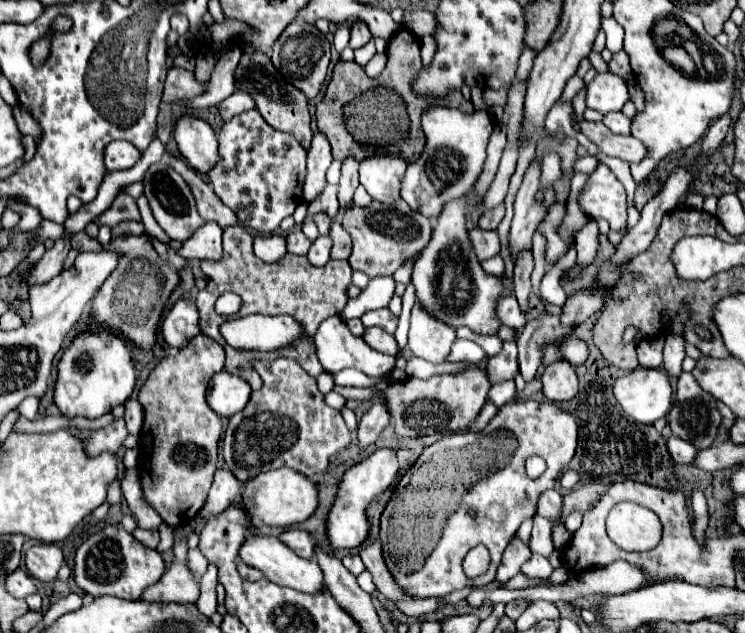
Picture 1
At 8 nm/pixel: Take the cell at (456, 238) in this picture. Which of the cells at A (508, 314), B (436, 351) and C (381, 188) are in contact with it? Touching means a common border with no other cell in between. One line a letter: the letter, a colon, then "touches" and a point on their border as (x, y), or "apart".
A: touches (497, 313)
B: touches (435, 318)
C: apart

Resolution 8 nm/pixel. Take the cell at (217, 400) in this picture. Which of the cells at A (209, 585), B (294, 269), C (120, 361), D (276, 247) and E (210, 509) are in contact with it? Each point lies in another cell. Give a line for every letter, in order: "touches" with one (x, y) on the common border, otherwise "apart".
A: apart
B: touches (240, 377)
C: apart
D: apart
E: apart

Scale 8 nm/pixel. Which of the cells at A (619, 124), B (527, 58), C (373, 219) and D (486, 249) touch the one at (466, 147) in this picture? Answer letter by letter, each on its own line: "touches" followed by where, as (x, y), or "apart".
A: apart
B: apart
C: touches (415, 209)
D: apart

